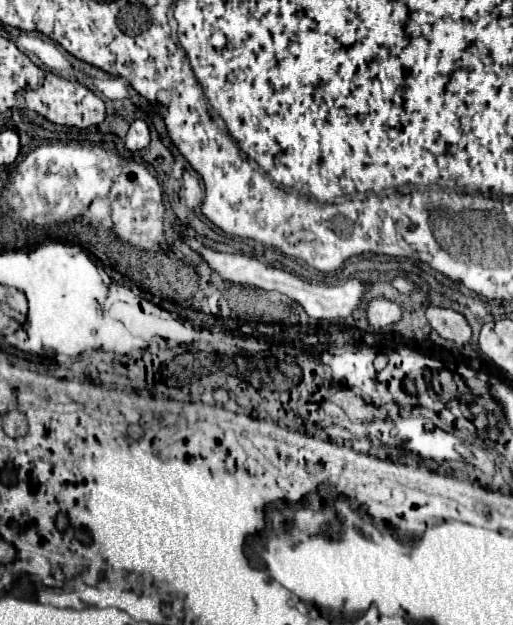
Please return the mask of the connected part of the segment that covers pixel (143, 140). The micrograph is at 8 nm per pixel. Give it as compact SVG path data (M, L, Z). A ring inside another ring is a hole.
M136 120L128 134L126 134L126 148L136 152L136 150L142 150L150 144L150 130L148 130L148 124L144 120Z

